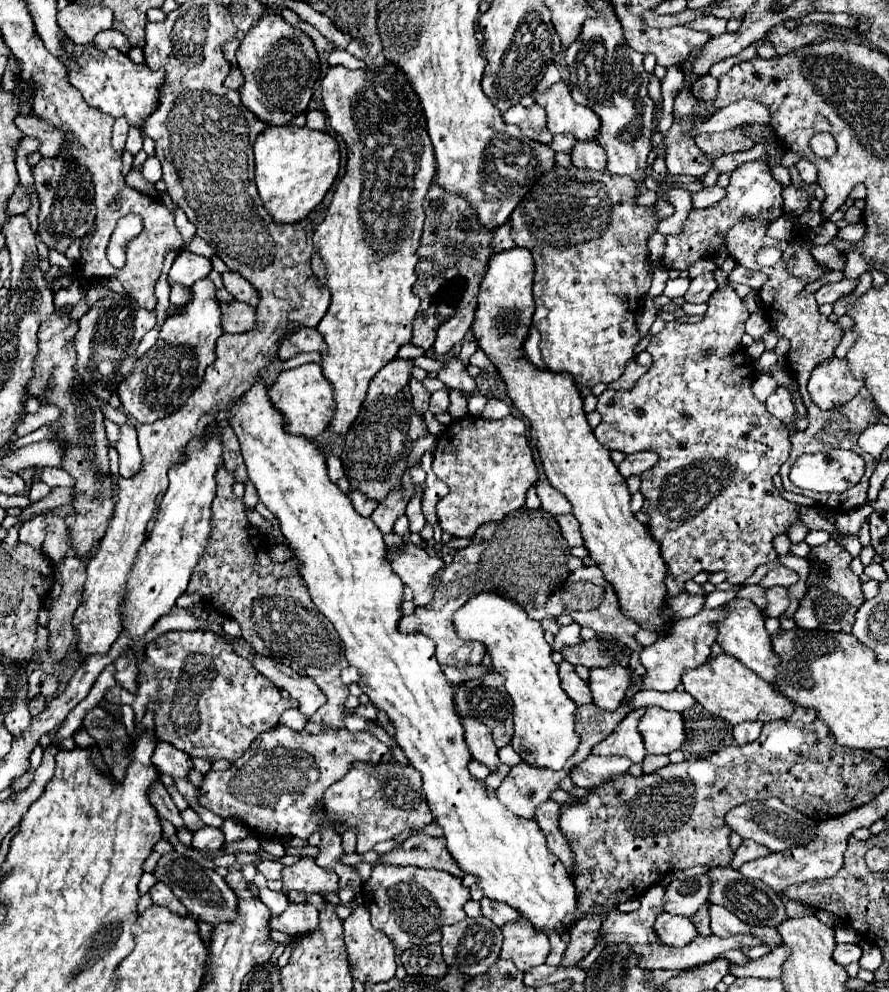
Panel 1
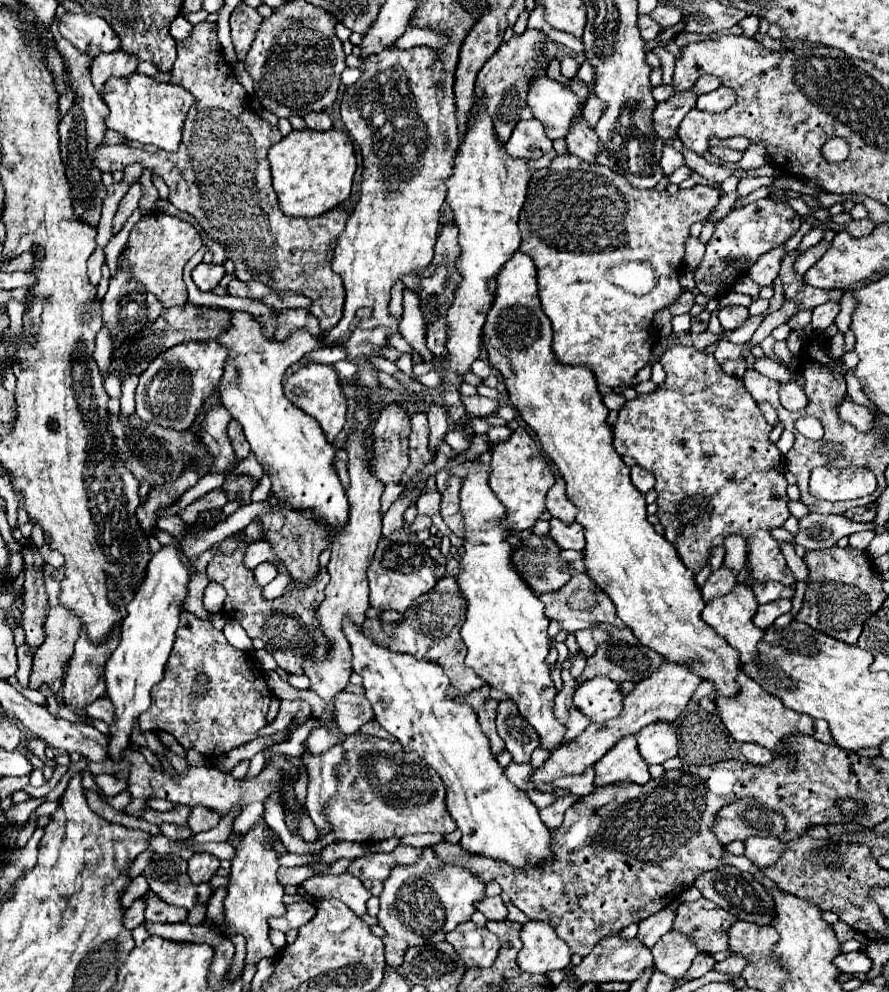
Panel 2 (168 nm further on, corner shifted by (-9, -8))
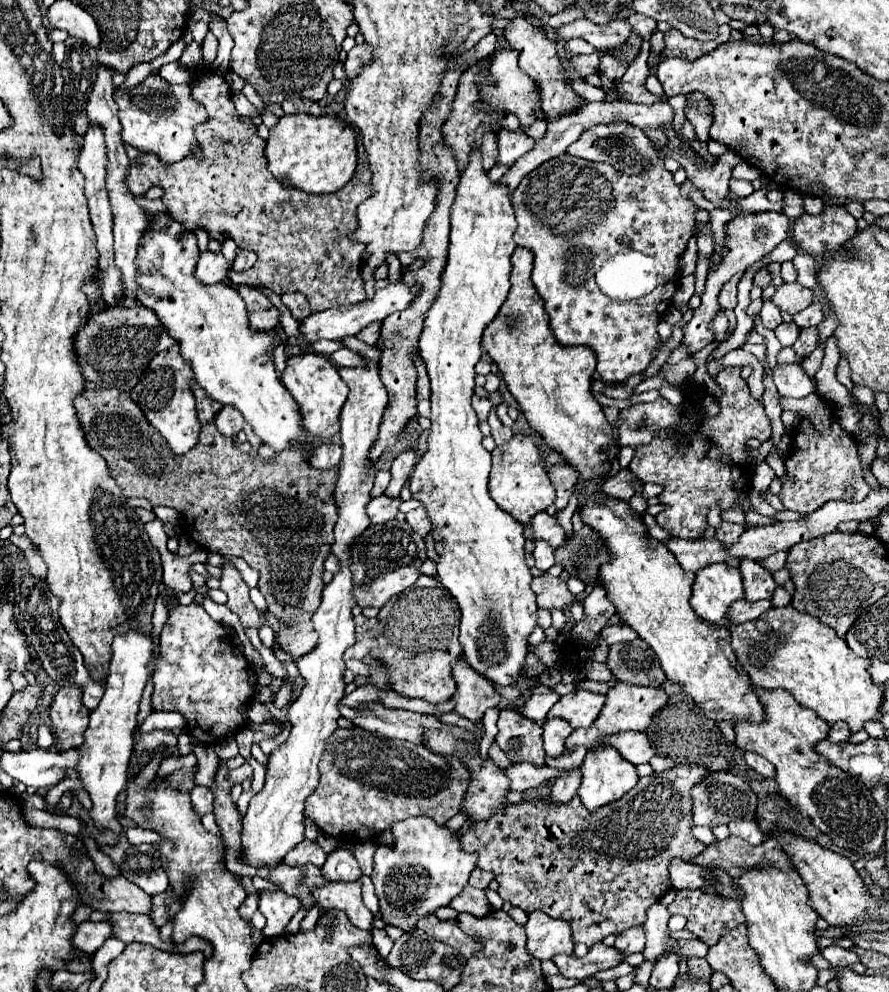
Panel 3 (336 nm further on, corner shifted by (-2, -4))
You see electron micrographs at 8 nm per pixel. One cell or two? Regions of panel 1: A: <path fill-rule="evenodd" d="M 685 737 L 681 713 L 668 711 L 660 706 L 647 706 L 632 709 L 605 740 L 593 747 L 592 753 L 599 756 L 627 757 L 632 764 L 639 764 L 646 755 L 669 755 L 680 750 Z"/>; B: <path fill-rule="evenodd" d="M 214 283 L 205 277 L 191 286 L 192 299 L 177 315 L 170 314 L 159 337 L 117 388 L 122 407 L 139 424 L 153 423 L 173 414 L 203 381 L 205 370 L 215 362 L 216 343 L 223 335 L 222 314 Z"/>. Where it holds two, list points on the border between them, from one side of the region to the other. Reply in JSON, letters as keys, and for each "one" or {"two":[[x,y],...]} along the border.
{"A":{"two":[[646,707],[636,725],[636,729],[642,738],[644,750],[647,754]]},"B":"one"}

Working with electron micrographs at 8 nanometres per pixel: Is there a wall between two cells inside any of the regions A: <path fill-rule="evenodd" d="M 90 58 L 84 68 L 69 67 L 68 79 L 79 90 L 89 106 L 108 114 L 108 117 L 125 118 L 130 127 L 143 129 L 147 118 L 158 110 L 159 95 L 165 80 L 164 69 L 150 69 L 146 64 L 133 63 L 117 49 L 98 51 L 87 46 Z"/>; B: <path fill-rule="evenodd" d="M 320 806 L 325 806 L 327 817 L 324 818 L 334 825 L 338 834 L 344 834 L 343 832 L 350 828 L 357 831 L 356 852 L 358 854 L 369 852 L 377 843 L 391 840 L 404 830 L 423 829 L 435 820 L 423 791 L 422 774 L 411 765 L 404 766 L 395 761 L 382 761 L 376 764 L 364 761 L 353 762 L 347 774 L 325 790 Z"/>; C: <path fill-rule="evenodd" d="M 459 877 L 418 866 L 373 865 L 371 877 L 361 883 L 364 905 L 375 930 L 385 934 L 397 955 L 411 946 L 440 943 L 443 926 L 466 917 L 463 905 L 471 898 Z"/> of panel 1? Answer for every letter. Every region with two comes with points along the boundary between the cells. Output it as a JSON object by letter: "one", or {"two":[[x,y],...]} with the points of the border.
{"A":"one","B":"one","C":"one"}

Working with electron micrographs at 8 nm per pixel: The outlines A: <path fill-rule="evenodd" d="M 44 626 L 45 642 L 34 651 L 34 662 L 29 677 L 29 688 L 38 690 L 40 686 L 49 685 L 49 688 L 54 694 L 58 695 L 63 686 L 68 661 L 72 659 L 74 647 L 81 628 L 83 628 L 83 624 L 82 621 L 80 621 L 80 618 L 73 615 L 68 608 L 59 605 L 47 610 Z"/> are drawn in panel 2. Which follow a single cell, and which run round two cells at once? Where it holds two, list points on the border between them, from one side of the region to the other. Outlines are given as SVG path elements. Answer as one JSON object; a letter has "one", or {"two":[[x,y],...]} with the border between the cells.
{"A":"one"}

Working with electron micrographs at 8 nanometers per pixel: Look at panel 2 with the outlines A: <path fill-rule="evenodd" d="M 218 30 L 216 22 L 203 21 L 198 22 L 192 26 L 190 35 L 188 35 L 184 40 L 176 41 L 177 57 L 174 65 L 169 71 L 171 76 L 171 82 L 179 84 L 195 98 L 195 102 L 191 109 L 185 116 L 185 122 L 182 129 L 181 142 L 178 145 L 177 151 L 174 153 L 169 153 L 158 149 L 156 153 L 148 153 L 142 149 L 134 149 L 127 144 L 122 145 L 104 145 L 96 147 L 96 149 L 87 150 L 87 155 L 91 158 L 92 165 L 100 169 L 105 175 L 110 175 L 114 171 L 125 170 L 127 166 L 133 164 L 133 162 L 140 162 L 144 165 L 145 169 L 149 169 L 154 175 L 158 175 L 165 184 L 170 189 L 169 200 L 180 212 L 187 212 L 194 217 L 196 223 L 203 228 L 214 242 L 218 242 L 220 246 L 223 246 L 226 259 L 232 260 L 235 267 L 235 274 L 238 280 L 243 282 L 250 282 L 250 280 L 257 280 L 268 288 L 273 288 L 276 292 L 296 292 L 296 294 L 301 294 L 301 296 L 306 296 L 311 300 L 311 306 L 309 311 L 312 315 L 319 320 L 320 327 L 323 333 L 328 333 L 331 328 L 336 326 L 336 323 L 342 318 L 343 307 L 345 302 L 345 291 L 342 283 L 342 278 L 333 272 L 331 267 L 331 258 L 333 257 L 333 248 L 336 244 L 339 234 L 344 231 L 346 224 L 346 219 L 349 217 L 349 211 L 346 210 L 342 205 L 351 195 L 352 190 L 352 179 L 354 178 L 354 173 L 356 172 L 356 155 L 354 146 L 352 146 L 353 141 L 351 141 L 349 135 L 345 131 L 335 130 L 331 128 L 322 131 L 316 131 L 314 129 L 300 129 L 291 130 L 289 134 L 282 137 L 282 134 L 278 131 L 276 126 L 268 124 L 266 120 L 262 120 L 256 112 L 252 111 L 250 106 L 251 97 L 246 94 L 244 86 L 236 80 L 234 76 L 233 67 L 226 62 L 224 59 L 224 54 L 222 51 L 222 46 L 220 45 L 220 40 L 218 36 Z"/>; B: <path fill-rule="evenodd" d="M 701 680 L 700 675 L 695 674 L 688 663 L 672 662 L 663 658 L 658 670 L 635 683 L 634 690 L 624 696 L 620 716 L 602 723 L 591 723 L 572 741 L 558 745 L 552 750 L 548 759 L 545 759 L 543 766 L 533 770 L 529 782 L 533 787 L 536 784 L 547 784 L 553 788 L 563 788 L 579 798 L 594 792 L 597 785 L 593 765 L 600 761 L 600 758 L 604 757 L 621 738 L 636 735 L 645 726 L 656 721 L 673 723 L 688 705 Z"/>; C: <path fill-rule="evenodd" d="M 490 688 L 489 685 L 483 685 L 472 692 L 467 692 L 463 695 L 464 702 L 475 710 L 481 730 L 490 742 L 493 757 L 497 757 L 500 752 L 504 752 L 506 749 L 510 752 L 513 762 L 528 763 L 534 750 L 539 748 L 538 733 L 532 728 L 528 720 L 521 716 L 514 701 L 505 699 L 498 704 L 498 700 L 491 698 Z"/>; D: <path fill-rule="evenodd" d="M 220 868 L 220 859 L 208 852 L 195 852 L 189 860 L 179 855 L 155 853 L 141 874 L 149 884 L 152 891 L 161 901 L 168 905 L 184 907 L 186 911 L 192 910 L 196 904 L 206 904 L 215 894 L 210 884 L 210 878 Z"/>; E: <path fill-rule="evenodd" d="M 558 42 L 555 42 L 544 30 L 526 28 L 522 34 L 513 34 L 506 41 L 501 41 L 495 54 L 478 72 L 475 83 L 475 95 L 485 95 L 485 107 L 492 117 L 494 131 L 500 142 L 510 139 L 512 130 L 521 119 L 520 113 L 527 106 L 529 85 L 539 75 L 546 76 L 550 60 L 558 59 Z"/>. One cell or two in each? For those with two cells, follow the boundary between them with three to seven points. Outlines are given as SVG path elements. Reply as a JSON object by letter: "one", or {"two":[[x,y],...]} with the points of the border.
{"A":{"two":[[282,137],[267,151],[278,206],[290,216],[319,215],[334,206],[341,206]]},"B":{"two":[[592,766],[590,765],[579,773],[558,777],[551,784]]},"C":{"two":[[498,704],[496,706],[494,722],[496,731],[503,741],[505,748]]},"D":{"two":[[187,860],[186,871],[188,878],[194,884],[208,881]]},"E":"one"}

